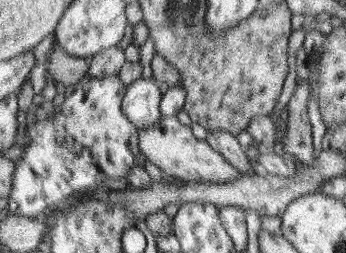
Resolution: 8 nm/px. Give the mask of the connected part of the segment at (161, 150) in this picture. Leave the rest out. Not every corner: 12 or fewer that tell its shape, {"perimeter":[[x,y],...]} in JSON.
{"perimeter":[[173,116],[139,129],[143,160],[181,181],[240,172]]}

